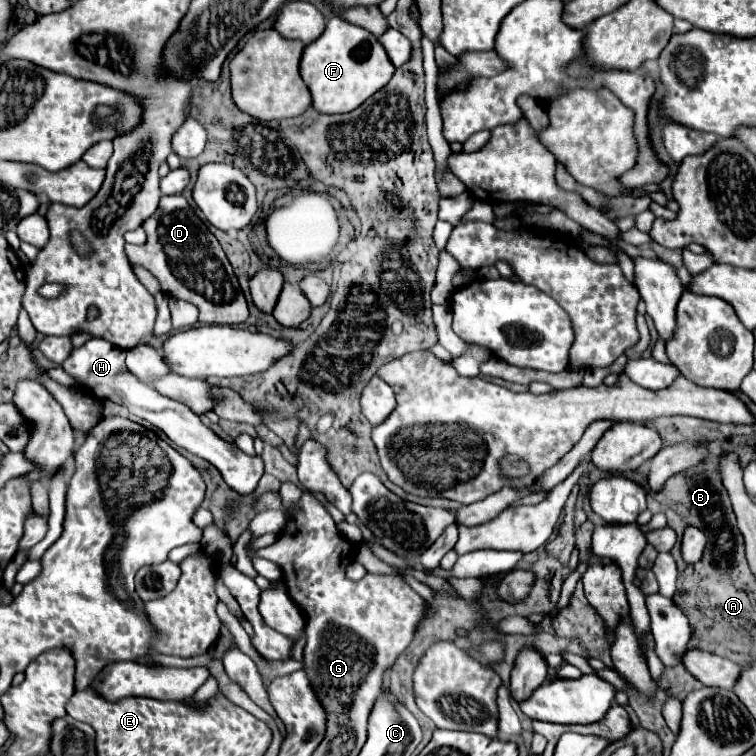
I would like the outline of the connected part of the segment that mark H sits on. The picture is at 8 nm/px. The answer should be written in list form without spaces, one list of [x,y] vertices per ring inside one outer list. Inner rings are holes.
[[[89,339],[83,347],[75,347],[71,357],[65,359],[65,363],[61,367],[69,375],[73,375],[73,379],[77,379],[97,399],[109,399],[117,405],[127,407],[129,413],[133,413],[133,415],[149,421],[157,429],[161,429],[175,445],[187,449],[189,453],[203,457],[205,461],[215,465],[221,471],[227,485],[231,485],[237,493],[241,493],[241,495],[253,493],[253,489],[265,469],[261,455],[253,455],[253,457],[245,455],[235,443],[225,441],[223,437],[213,433],[209,427],[205,427],[203,421],[193,411],[189,411],[189,407],[185,407],[183,403],[177,403],[165,395],[159,395],[157,391],[153,391],[153,387],[139,381],[125,367],[125,351],[123,349],[107,343],[105,339]]]

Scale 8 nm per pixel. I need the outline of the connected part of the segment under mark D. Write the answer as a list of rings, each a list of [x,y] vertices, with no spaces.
[[[183,195],[161,197],[157,211],[143,223],[143,229],[147,233],[145,245],[125,245],[131,265],[143,265],[149,269],[157,277],[165,295],[195,305],[203,325],[247,321],[247,301],[221,245],[195,215]]]

